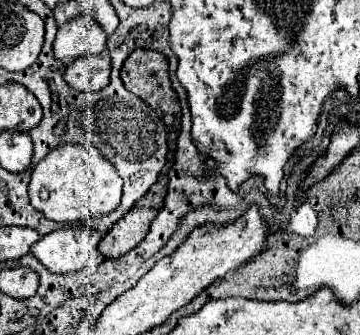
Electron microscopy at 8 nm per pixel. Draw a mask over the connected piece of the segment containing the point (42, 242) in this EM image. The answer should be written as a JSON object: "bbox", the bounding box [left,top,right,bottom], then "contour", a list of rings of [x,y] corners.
{"bbox":[30,228,104,274],"contour":[[[62,228],[42,236],[30,254],[52,274],[68,274],[96,268],[104,258],[98,254],[102,234],[94,228]]]}

